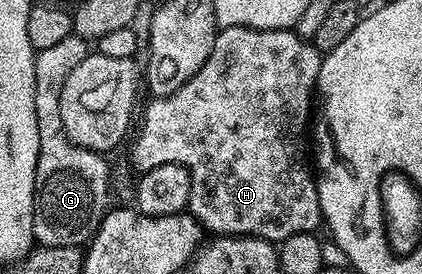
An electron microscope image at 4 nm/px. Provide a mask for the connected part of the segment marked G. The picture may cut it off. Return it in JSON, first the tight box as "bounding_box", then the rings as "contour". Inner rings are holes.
{"bounding_box":[33,36,109,247],"contour":[[[78,36],[62,39],[54,47],[39,50],[34,63],[34,111],[38,119],[38,167],[34,199],[33,238],[50,247],[87,246],[109,208],[108,157],[78,147],[66,135],[60,110],[62,89],[70,71],[82,63],[90,52],[89,42]]]}

